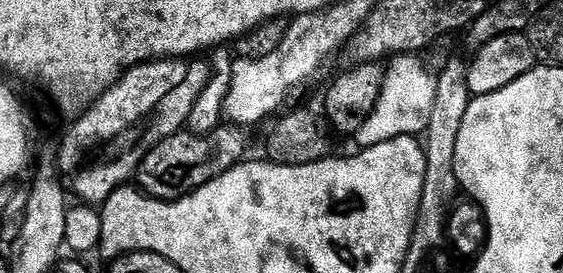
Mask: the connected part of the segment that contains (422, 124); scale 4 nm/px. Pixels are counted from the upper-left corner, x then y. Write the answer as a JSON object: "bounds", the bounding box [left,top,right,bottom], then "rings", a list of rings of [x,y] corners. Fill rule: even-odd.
{"bounds":[355,56,437,148],"rings":[[[397,56],[385,70],[385,79],[381,85],[381,95],[375,108],[365,118],[360,130],[355,135],[358,147],[364,148],[383,144],[383,140],[395,140],[399,136],[421,136],[426,133],[434,111],[437,81],[417,56]]]}

